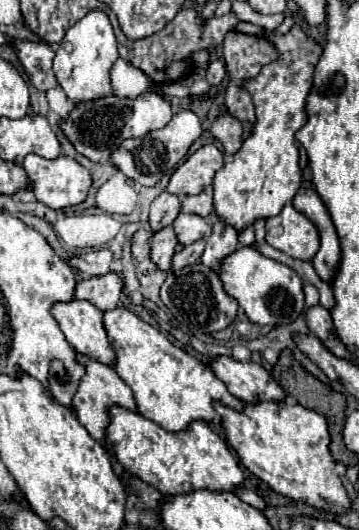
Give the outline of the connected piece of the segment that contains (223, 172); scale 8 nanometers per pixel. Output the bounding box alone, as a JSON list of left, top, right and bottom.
[215,24,323,230]

